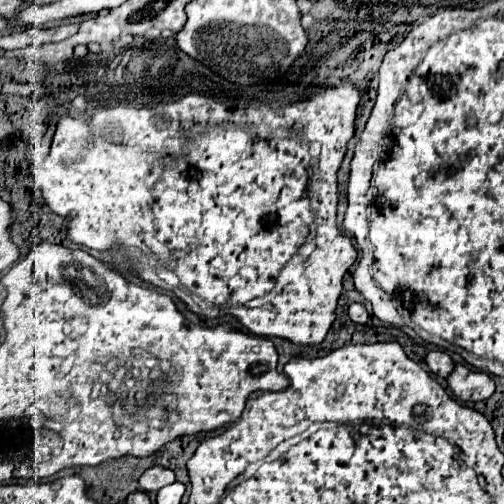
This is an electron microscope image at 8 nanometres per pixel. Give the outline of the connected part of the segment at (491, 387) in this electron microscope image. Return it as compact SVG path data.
M457 364L447 378L449 388L461 402L487 400L495 392L495 382L485 372L473 372L465 364Z

